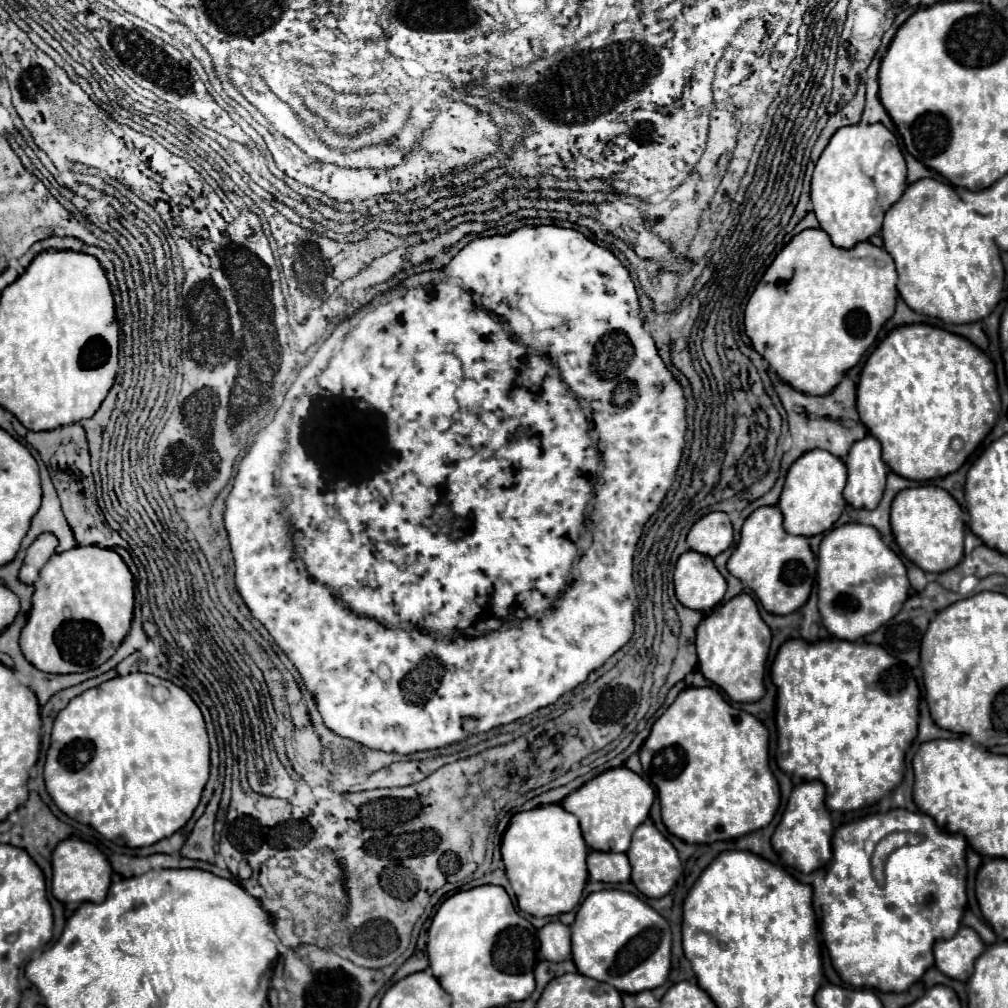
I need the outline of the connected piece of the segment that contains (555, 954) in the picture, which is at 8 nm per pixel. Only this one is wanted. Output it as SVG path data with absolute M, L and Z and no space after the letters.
M560 921L548 923L538 931L538 939L540 939L542 959L552 963L570 959L570 927L568 925Z

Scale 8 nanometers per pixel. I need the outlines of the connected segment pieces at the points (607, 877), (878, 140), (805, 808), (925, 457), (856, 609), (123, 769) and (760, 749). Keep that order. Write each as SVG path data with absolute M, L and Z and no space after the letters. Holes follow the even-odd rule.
M590 851L588 873L590 873L592 881L626 883L630 879L630 863L624 853Z
M882 123L838 129L814 167L810 188L813 212L832 245L852 249L856 243L876 235L882 227L884 213L906 191L906 175L906 161L898 141Z
M806 781L794 787L780 825L772 835L772 847L778 857L800 873L822 869L832 859L832 821L824 805L824 785L820 781Z
M924 323L894 329L866 359L860 373L860 421L880 441L886 465L910 481L930 481L960 469L992 431L998 413L992 361L968 339ZM954 439L962 441L958 451L952 445Z
M846 523L838 529L826 533L820 543L818 553L818 611L824 627L836 637L846 641L860 641L862 637L874 633L884 623L888 623L908 599L910 583L906 577L906 567L900 557L880 539L874 527L860 523Z
M130 673L124 677L116 677L112 681L106 681L94 689L84 691L82 695L74 697L56 717L54 721L54 729L52 729L52 743L50 749L46 753L46 765L44 765L44 781L46 781L46 791L52 797L52 801L56 803L56 807L66 813L70 819L76 819L84 825L94 827L104 839L114 841L118 845L126 845L126 847L146 847L146 845L154 845L156 841L170 837L172 833L176 833L178 829L182 829L186 825L186 821L192 817L196 805L200 803L204 785L208 781L208 769L210 769L210 743L208 743L208 735L206 735L206 727L204 727L204 719L202 713L198 709L198 705L192 701L192 697L176 687L170 681L164 681L160 677L154 675L146 675L146 673ZM154 685L164 685L170 689L170 699L164 703L156 703L150 695Z
M688 687L676 697L652 725L652 731L640 749L640 761L646 777L658 789L666 829L686 843L704 845L744 837L766 827L780 805L780 789L768 767L766 727L750 713L734 709L712 687Z

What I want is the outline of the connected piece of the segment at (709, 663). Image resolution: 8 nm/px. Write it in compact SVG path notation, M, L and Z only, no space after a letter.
M746 593L736 595L712 609L696 633L696 653L700 673L718 685L736 703L756 703L764 697L764 671L770 651L770 629L762 621L754 599Z

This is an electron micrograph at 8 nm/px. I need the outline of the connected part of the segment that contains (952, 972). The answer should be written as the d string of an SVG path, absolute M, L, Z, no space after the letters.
M960 927L960 931L946 941L934 945L936 967L958 981L968 981L974 973L974 961L984 951L984 943L978 933L970 927Z

